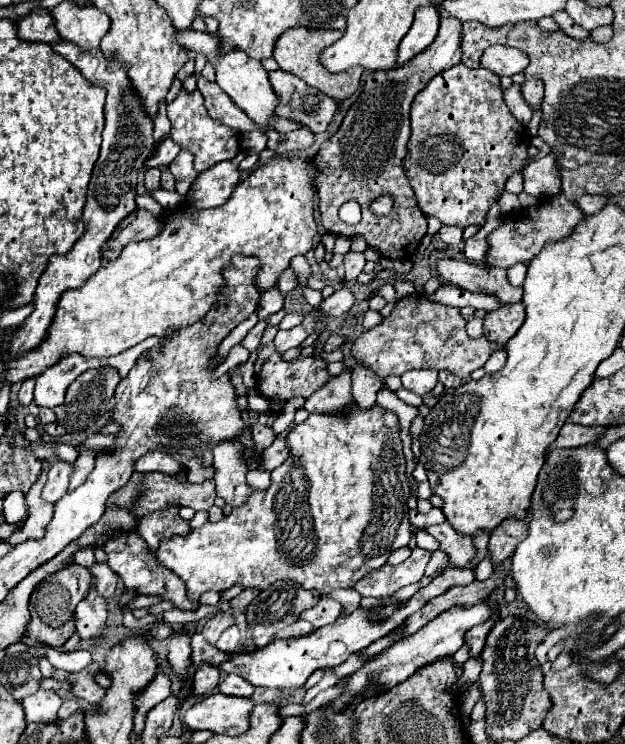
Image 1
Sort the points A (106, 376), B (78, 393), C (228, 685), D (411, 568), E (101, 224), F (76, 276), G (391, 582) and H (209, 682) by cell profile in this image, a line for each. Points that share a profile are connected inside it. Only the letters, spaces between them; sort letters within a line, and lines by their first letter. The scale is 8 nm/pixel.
A B
C
D G
E F
H

